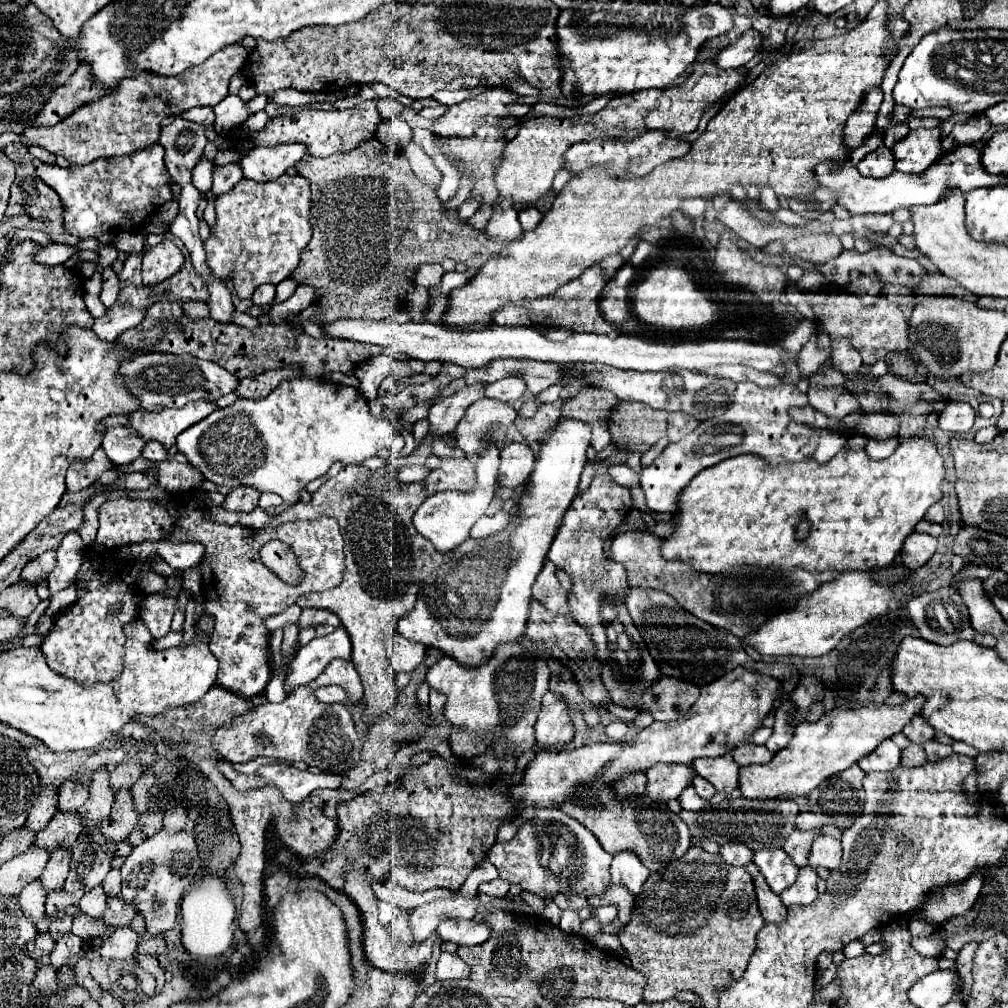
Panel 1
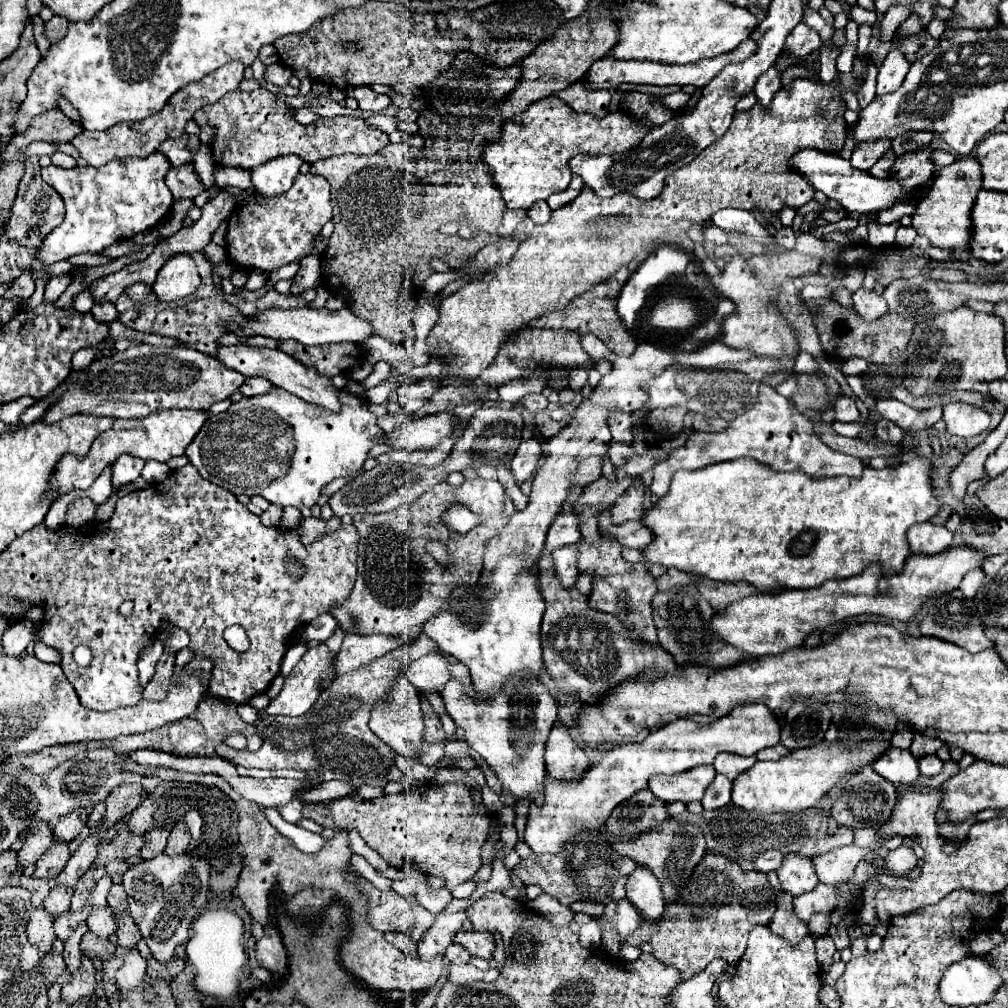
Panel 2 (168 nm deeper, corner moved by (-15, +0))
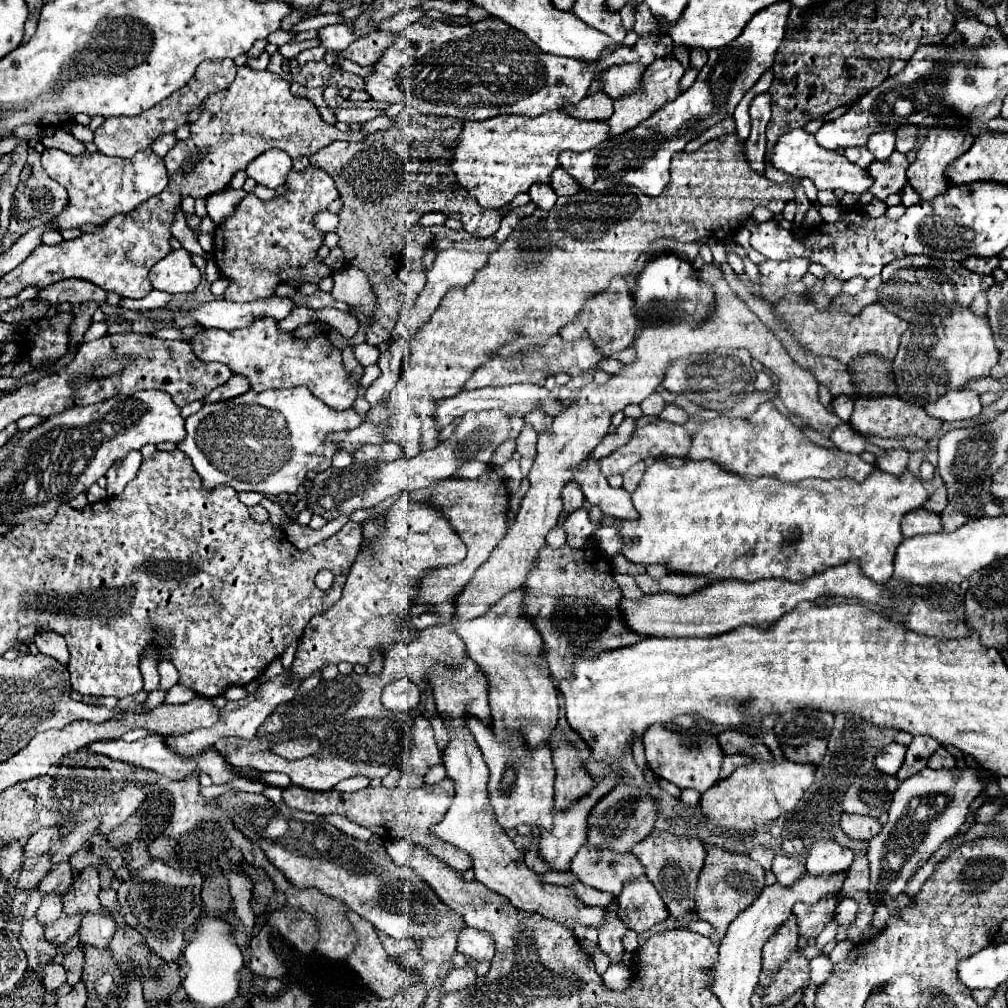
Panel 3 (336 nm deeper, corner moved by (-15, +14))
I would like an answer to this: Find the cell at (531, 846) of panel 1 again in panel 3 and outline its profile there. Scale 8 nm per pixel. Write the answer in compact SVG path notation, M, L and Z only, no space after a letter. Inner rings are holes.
M588 844L580 848L570 870L582 884L612 892L614 896L620 894L626 882L644 876L644 866L634 854L612 854L610 850L596 850Z

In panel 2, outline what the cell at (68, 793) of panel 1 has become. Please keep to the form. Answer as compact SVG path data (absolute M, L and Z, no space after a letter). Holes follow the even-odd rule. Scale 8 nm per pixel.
M84 808L72 810L70 814L62 816L58 820L58 828L54 828L54 842L58 842L58 840L74 840L80 834L80 830L84 828L86 820L88 820L86 816L88 814L86 814Z

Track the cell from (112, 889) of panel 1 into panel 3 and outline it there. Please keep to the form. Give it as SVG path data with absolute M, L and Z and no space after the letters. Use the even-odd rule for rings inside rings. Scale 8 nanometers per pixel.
M108 888L108 890L100 890L98 898L100 898L102 908L106 908L108 912L114 914L114 912L120 910L120 904L118 904L118 898L116 898L116 892L114 892L112 888Z

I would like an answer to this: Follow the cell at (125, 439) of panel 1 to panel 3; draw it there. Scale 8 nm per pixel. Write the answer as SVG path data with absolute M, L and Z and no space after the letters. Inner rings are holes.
M132 450L132 452L128 452L128 456L124 460L116 462L112 466L112 470L108 470L108 474L106 474L106 478L108 478L108 486L106 486L108 496L118 496L124 490L124 486L136 476L136 472L140 468L140 462L142 462L142 454Z

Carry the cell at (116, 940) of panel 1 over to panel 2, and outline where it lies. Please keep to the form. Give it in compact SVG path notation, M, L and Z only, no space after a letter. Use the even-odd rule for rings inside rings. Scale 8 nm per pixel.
M128 948L124 954L124 966L116 972L118 988L120 990L140 988L144 984L144 976L146 976L146 960L140 956L136 948Z

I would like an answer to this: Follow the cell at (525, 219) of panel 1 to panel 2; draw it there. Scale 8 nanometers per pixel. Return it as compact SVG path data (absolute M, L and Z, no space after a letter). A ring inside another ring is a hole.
M538 200L530 210L528 210L528 218L534 224L546 224L550 220L550 208L544 200Z

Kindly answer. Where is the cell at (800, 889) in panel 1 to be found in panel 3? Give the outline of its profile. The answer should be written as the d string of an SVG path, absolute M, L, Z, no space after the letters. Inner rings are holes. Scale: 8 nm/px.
M830 896L830 898L822 898L820 902L808 906L798 902L794 906L794 916L798 920L798 930L800 936L804 938L816 938L832 920L834 916L834 908L836 908L836 900L838 896Z

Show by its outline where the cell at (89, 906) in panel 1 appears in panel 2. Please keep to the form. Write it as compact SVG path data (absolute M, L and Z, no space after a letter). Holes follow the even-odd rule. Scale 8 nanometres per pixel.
M98 906L90 912L88 920L86 920L88 928L92 932L96 932L98 936L110 936L116 932L116 916L112 912L112 908L108 906Z

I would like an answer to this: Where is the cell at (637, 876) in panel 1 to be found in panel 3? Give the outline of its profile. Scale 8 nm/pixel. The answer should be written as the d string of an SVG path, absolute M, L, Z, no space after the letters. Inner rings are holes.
M646 876L624 886L618 896L618 914L626 928L634 932L646 932L668 918L668 910L660 894Z

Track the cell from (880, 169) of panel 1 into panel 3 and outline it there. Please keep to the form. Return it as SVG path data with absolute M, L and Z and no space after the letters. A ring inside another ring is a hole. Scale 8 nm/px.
M884 130L884 132L872 134L868 138L866 148L876 156L876 160L886 160L894 152L894 142L896 142L896 134Z

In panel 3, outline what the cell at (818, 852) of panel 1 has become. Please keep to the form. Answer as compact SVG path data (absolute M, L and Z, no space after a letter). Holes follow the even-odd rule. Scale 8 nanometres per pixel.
M820 840L808 850L806 870L812 876L842 872L852 866L854 852L846 846L840 846L836 840Z

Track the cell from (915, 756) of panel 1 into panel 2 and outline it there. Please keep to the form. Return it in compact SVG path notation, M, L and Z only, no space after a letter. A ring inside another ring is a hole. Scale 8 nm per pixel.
M936 754L922 756L918 760L918 766L920 766L920 774L924 774L924 776L936 776L942 770L942 760Z

